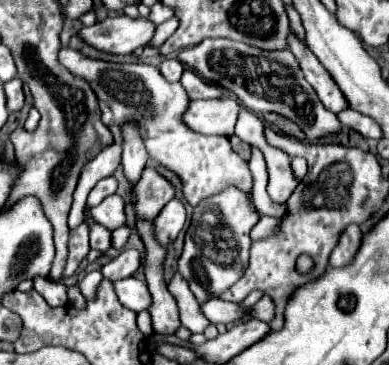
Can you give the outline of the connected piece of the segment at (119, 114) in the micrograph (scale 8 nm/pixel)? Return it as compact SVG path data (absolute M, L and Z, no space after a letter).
M62 48L58 54L60 64L72 72L74 76L82 76L88 80L92 90L98 96L100 110L102 110L102 122L110 128L114 134L114 144L104 148L90 164L84 166L84 172L80 174L78 188L74 192L74 204L70 210L68 226L76 228L84 222L84 206L90 190L102 180L116 172L120 166L120 154L122 154L122 124L134 122L140 128L140 136L146 144L148 156L156 160L160 166L172 170L180 182L184 198L190 206L196 206L202 198L208 198L220 188L226 188L228 184L236 184L238 188L244 188L244 192L252 190L252 176L248 170L246 160L242 160L232 148L228 138L220 136L204 136L194 130L190 130L182 116L188 110L190 98L182 84L170 84L160 76L160 70L156 66L148 64L108 64L98 62L82 56L76 50Z

